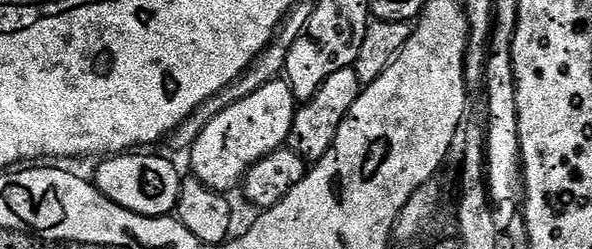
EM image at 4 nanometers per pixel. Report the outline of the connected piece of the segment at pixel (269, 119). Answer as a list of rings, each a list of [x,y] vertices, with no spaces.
[[[275,80],[256,88],[252,96],[236,100],[224,112],[212,116],[196,136],[188,151],[189,173],[217,194],[229,195],[239,189],[242,177],[264,156],[283,149],[289,143],[296,103],[289,82]]]

